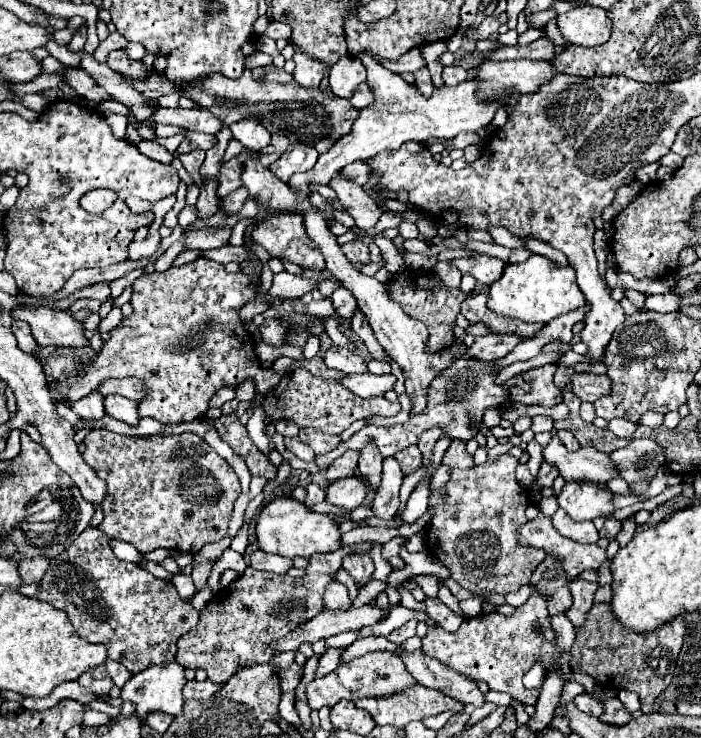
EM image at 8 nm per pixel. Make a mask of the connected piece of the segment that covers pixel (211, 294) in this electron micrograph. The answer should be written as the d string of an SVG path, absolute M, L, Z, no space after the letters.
M197 258L191 264L169 268L165 272L145 274L133 282L133 314L123 320L123 324L111 330L111 338L105 340L103 350L91 364L81 366L81 374L67 382L69 394L65 402L75 402L89 392L93 392L105 378L125 378L135 376L143 380L145 398L139 400L139 416L141 418L155 418L163 424L173 422L191 422L207 412L207 402L211 396L223 388L237 388L245 380L253 380L261 394L267 394L281 376L275 376L271 370L263 370L261 362L255 354L255 340L247 338L249 332L245 324L239 320L237 310L255 300L257 296L257 282L259 274L245 274L237 272L231 274L225 270L223 264L207 258Z

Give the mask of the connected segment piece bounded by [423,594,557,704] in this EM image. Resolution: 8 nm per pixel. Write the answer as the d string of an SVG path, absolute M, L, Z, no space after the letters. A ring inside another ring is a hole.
M531 594L525 604L521 604L511 616L503 616L499 612L479 614L463 620L457 632L445 632L443 628L429 628L423 638L423 652L437 658L441 664L457 670L459 674L471 680L483 680L491 690L507 692L523 704L535 704L539 692L525 690L521 678L529 672L535 658L541 658L545 666L551 666L551 660L557 652L555 648L555 632L551 630L547 602L541 594ZM533 622L541 624L543 636L537 636L531 626Z

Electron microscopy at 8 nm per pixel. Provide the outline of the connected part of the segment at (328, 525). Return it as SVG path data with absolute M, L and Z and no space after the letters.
M277 496L261 508L257 520L257 542L263 552L279 554L285 558L311 558L317 552L333 552L341 548L341 532L339 526L327 516L309 512L305 504L297 502L291 496Z

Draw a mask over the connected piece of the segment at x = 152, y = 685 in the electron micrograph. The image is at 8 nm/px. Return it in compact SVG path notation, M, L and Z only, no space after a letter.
M167 662L161 666L149 666L145 672L135 674L121 690L123 700L135 704L135 716L145 720L153 712L165 712L179 716L183 710L181 688L185 686L183 666Z

